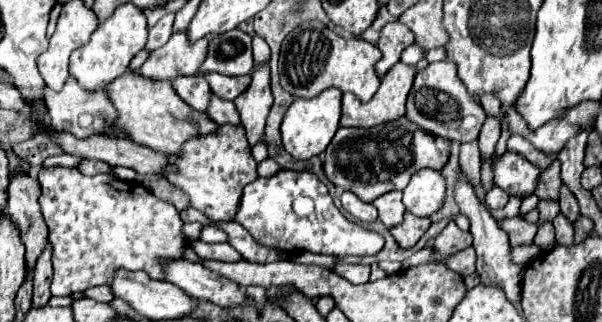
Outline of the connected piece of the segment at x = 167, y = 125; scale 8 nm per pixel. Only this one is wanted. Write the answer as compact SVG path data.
M127 68L125 74L119 76L119 80L107 84L105 92L117 110L115 128L121 130L129 140L169 156L179 152L183 140L197 134L213 132L217 128L205 112L195 112L191 106L183 104L183 100L179 100L167 80L149 80L139 72Z

